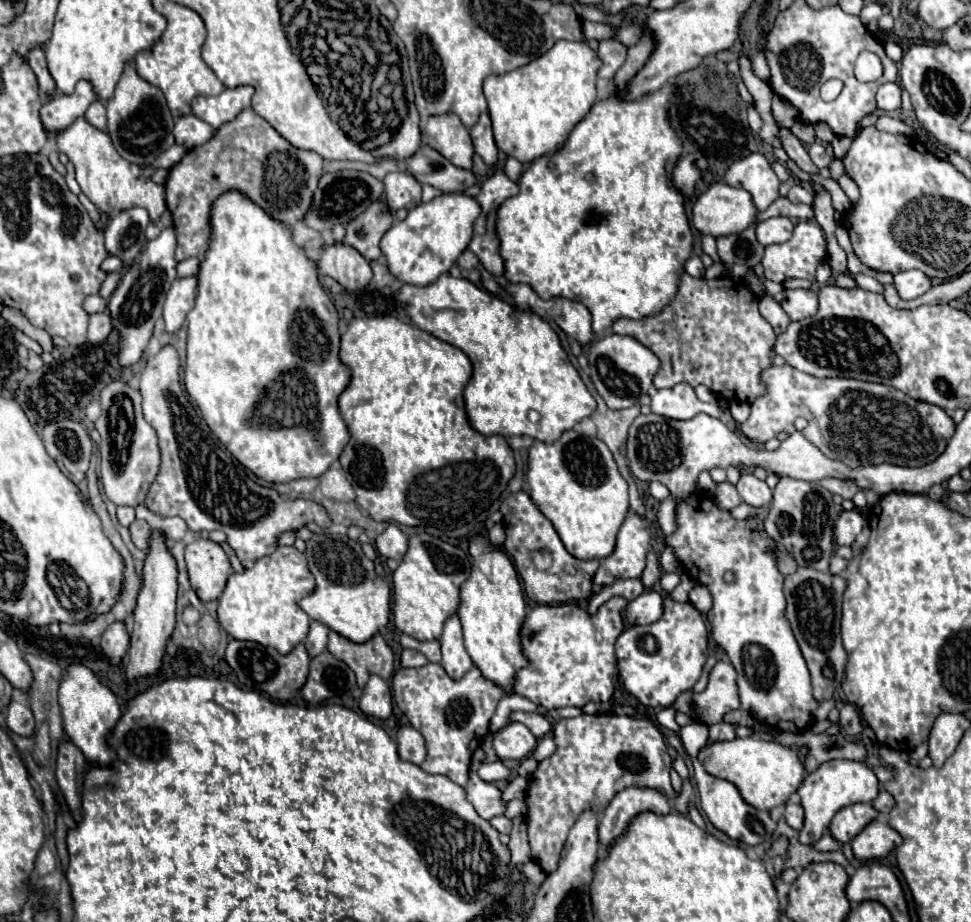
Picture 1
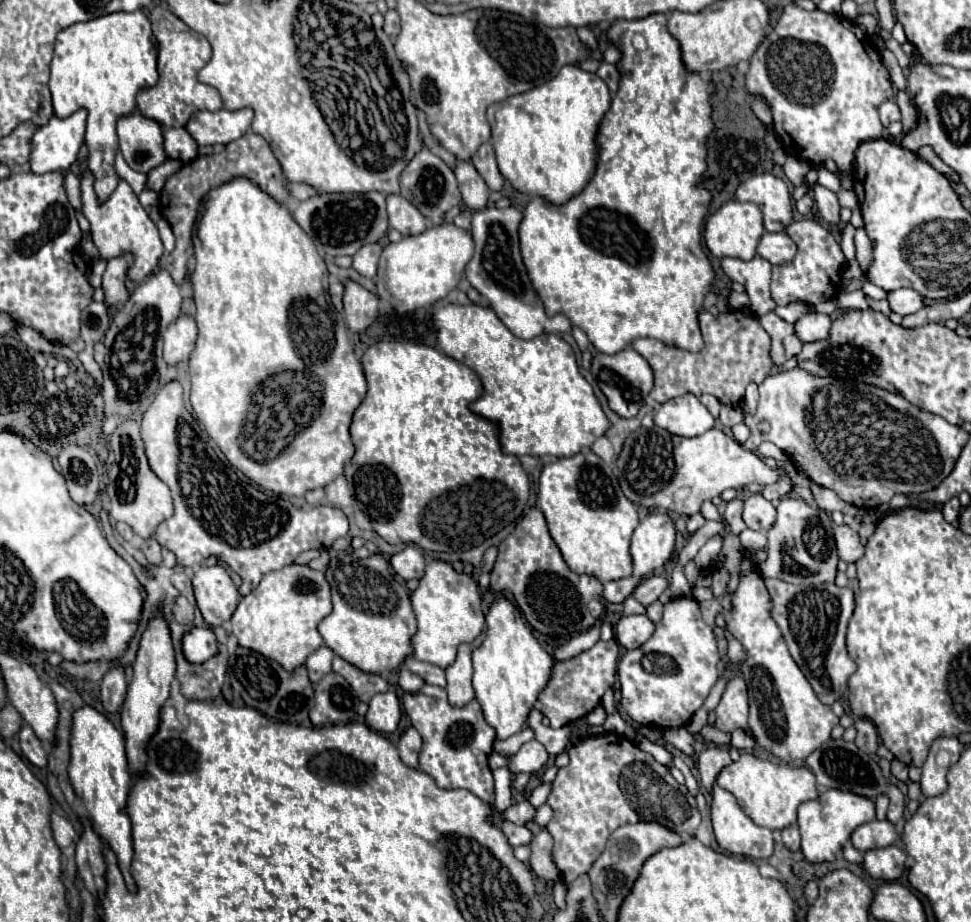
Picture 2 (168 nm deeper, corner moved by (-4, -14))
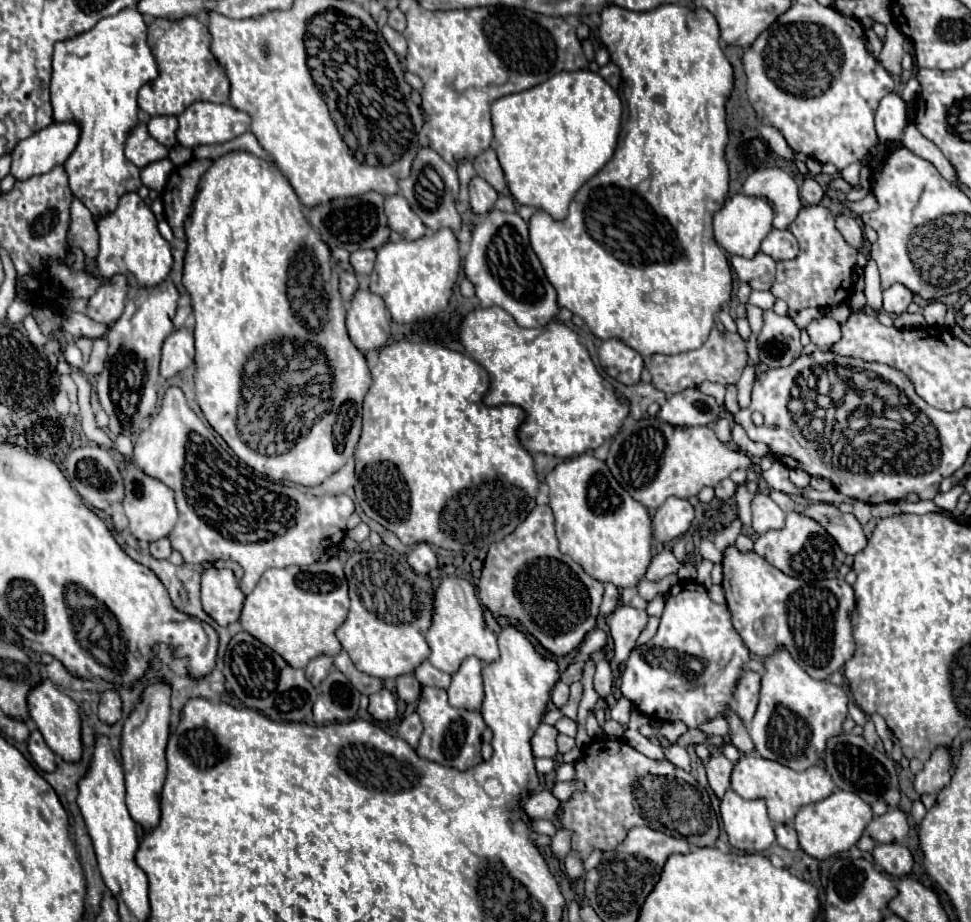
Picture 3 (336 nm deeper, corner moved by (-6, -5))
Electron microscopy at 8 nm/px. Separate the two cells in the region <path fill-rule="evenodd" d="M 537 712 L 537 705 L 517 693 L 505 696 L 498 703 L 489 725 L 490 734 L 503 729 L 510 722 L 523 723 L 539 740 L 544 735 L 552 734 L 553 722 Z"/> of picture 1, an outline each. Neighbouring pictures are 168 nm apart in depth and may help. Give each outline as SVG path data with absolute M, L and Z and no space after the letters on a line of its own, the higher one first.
M515 692L510 696L505 696L498 703L495 714L492 717L491 725L489 725L490 734L494 734L495 731L508 725L511 722L510 716L516 711L535 713L537 712L537 705Z
M516 711L510 716L511 722L523 723L530 729L534 736L539 740L544 735L552 734L553 722L547 719L548 715L544 716L538 712Z

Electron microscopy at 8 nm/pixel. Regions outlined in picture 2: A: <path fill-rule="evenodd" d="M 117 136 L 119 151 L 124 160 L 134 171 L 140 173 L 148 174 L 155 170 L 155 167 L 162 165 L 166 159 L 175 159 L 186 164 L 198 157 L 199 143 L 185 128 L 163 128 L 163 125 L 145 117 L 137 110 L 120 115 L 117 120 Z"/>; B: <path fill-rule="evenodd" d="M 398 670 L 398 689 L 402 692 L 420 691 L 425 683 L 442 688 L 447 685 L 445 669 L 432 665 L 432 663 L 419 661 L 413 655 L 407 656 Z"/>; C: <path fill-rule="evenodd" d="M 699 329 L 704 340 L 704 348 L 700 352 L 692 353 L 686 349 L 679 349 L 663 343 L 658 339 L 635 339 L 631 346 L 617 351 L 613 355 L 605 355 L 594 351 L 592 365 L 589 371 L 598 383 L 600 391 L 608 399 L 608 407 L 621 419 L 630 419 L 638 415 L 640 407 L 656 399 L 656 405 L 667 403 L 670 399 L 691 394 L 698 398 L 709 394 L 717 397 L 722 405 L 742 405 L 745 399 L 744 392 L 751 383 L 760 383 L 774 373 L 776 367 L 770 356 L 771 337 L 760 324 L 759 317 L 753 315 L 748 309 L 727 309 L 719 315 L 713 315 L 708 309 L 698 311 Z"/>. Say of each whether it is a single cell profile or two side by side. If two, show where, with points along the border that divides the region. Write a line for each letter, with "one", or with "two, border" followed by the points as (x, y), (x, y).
A: two, border (163, 128), (163, 146), (169, 158)
B: two, border (402, 665), (415, 672), (425, 682)
C: two, border (631, 345), (643, 356), (655, 376), (653, 387), (650, 391), (650, 398)

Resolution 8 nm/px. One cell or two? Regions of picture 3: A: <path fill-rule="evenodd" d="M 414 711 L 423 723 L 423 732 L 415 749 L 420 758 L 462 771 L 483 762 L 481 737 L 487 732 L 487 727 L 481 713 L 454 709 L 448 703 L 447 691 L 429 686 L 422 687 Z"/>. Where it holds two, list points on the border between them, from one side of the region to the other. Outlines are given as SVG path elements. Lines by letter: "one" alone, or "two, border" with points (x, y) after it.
A: one

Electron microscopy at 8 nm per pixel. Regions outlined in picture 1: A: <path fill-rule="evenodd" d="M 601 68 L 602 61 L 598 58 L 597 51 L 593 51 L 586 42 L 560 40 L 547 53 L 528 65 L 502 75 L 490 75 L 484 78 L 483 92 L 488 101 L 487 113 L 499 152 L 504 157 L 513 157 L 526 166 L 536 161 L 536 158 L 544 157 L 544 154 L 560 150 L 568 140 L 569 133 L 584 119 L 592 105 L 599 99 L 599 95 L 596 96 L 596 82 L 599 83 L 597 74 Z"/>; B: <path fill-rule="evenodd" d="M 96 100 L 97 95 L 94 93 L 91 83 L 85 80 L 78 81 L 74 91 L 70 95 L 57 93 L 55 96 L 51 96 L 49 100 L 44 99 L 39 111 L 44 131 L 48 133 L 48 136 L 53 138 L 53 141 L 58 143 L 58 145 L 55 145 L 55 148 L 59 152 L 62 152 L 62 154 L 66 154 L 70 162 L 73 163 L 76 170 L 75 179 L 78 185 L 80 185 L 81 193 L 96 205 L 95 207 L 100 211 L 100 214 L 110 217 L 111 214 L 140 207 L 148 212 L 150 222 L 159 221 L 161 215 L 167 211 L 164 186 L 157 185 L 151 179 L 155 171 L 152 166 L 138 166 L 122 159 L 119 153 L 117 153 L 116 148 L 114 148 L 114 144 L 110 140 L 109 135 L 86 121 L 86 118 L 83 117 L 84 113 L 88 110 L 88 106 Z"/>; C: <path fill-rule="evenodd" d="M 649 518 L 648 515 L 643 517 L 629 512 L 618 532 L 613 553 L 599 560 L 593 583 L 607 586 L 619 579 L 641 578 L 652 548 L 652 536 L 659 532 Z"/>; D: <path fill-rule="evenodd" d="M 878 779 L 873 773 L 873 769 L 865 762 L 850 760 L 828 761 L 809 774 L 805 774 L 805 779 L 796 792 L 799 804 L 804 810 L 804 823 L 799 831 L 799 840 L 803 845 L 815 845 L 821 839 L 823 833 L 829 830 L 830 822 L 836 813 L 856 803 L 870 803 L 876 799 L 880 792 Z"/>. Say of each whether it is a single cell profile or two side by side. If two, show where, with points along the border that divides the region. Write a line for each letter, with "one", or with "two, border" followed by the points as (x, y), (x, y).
A: one
B: two, border (82, 117), (76, 118), (53, 138)
C: one
D: one

